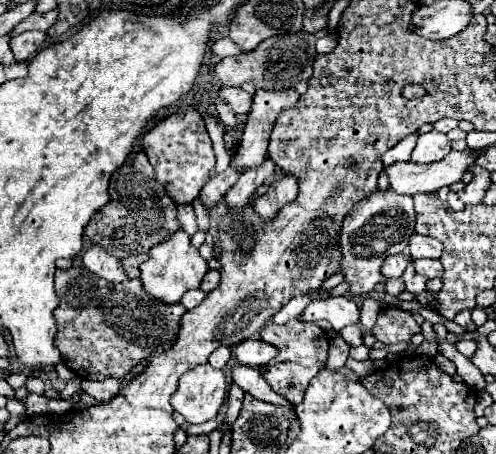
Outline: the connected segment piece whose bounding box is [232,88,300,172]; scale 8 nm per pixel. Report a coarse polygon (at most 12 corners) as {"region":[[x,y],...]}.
{"region":[[256,90],[234,170],[260,166],[276,118],[300,100],[296,90]]}

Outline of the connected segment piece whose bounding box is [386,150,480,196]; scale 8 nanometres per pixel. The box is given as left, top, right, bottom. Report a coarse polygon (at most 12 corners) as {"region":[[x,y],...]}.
{"region":[[480,150],[450,152],[440,162],[386,166],[390,190],[436,192],[462,178]]}

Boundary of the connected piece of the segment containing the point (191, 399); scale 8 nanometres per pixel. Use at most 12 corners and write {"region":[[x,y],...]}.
{"region":[[210,364],[184,372],[172,408],[186,422],[214,418],[226,376]]}

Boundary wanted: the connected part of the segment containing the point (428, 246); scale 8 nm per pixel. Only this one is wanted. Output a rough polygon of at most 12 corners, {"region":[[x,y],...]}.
{"region":[[414,234],[408,248],[414,260],[440,258],[442,244],[436,238]]}

